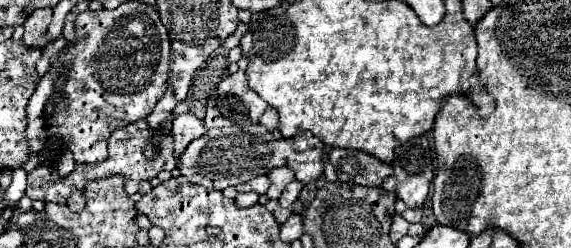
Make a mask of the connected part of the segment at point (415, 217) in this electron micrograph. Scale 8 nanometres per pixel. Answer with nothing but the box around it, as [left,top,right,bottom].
[396,202,422,222]

